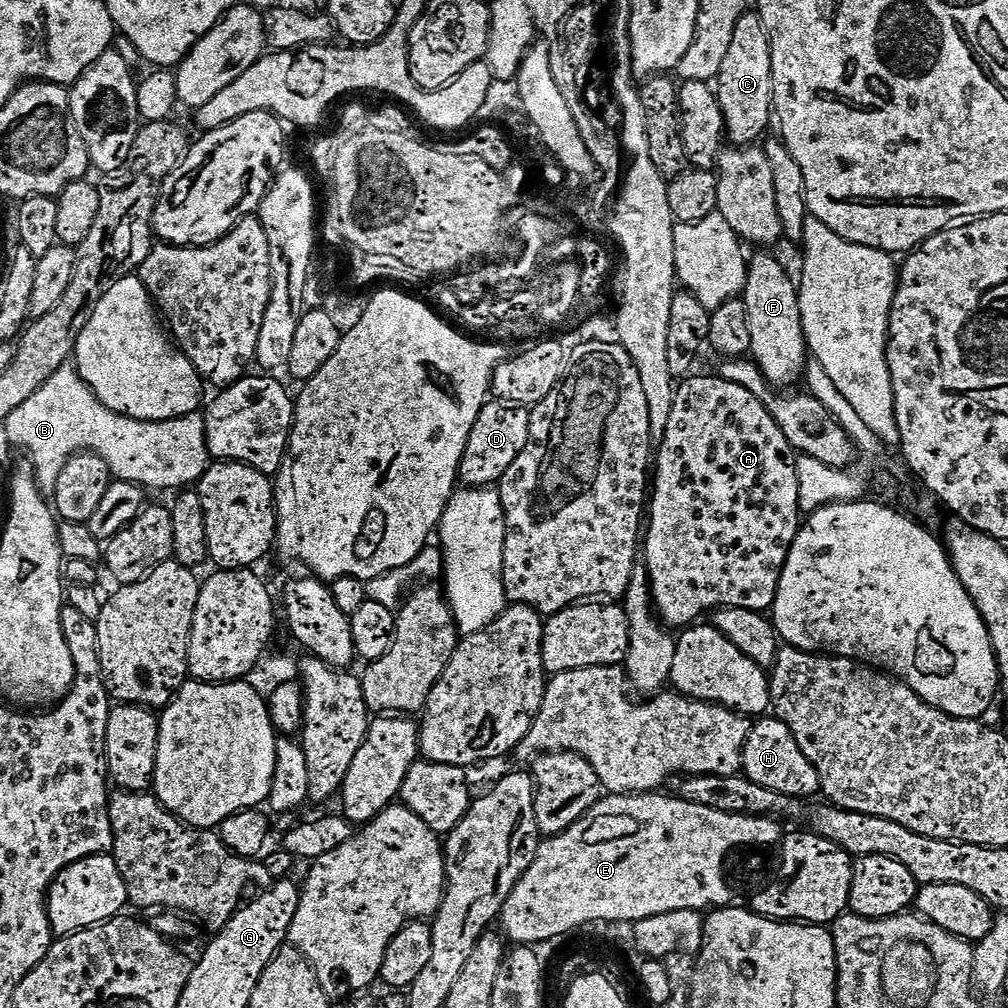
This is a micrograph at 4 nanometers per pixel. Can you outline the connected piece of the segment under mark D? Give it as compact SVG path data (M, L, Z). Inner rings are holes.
M499 398L489 399L479 412L467 440L459 468L459 481L465 487L491 487L499 483L506 470L514 464L514 459L526 448L531 421L531 409L527 405Z

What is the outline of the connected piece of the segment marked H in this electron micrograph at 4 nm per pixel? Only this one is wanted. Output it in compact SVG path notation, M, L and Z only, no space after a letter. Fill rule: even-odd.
M760 718L753 723L752 730L744 747L743 775L748 776L758 786L766 786L766 790L774 790L783 796L805 798L821 791L820 775L816 767L802 754L796 741L796 735L778 718Z

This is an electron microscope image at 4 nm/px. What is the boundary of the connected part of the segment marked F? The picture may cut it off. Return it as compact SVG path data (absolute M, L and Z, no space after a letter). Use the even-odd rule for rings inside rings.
M760 250L756 257L751 257L748 266L748 281L744 287L742 298L750 310L750 338L752 339L751 357L764 373L765 381L769 385L777 384L777 389L784 390L787 384L792 384L796 379L805 375L810 363L808 343L804 337L802 314L800 313L800 293L795 279L788 277L788 272L771 256L771 251Z

